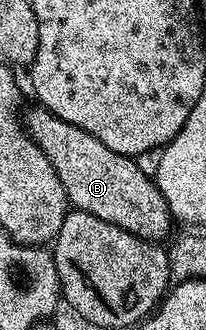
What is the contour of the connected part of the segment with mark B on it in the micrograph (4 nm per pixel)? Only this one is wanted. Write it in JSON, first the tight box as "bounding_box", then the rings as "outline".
{"bounding_box":[25,108,172,242],"outline":[[[33,108],[27,113],[25,110],[25,131],[36,148],[48,155],[48,163],[52,163],[52,171],[56,171],[64,187],[67,202],[74,209],[96,215],[96,219],[104,219],[104,223],[116,223],[116,227],[140,239],[165,242],[172,218],[168,203],[153,176],[145,173],[135,158],[125,157],[104,147],[96,135],[88,135],[88,131],[60,119],[52,111]]]}

